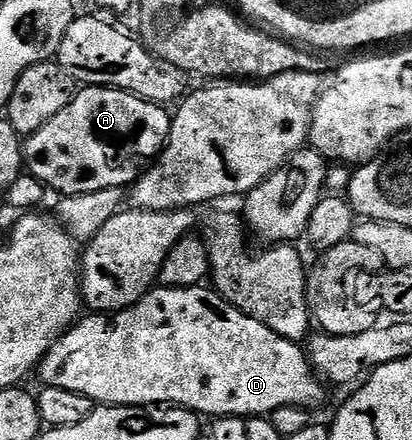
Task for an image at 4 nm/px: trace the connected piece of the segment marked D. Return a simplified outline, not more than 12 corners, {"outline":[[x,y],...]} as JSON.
{"outline":[[207,286],[76,320],[48,388],[203,418],[314,410],[298,343]]}

